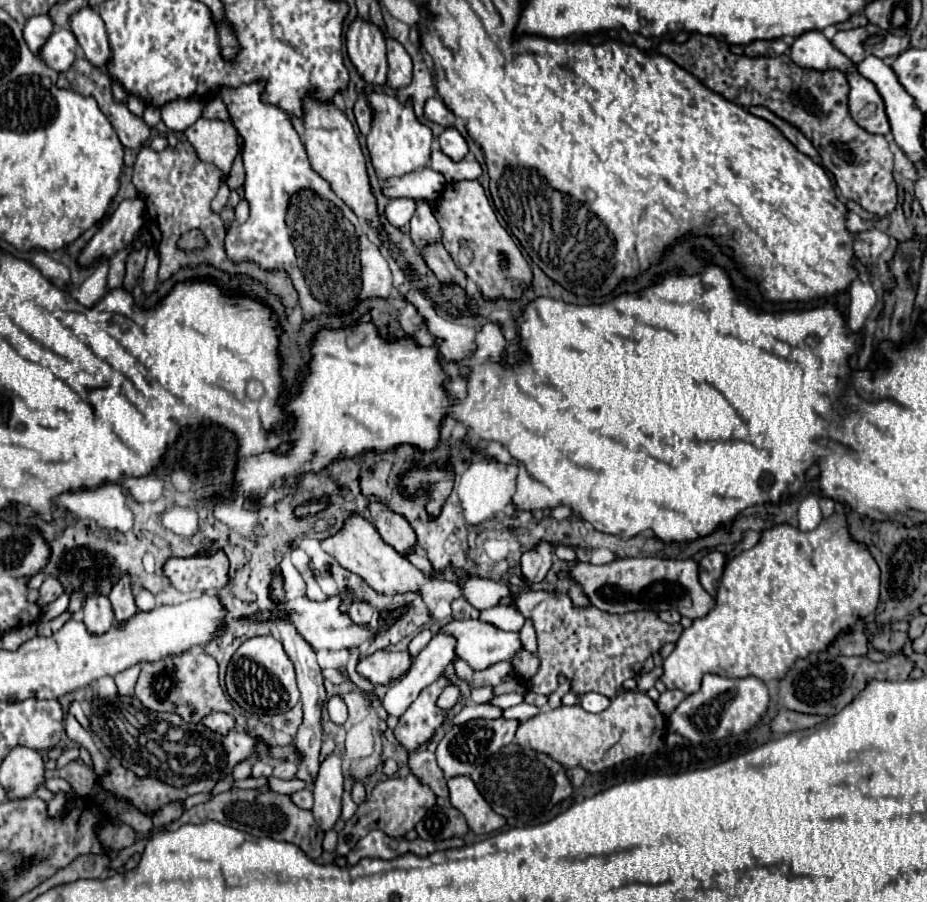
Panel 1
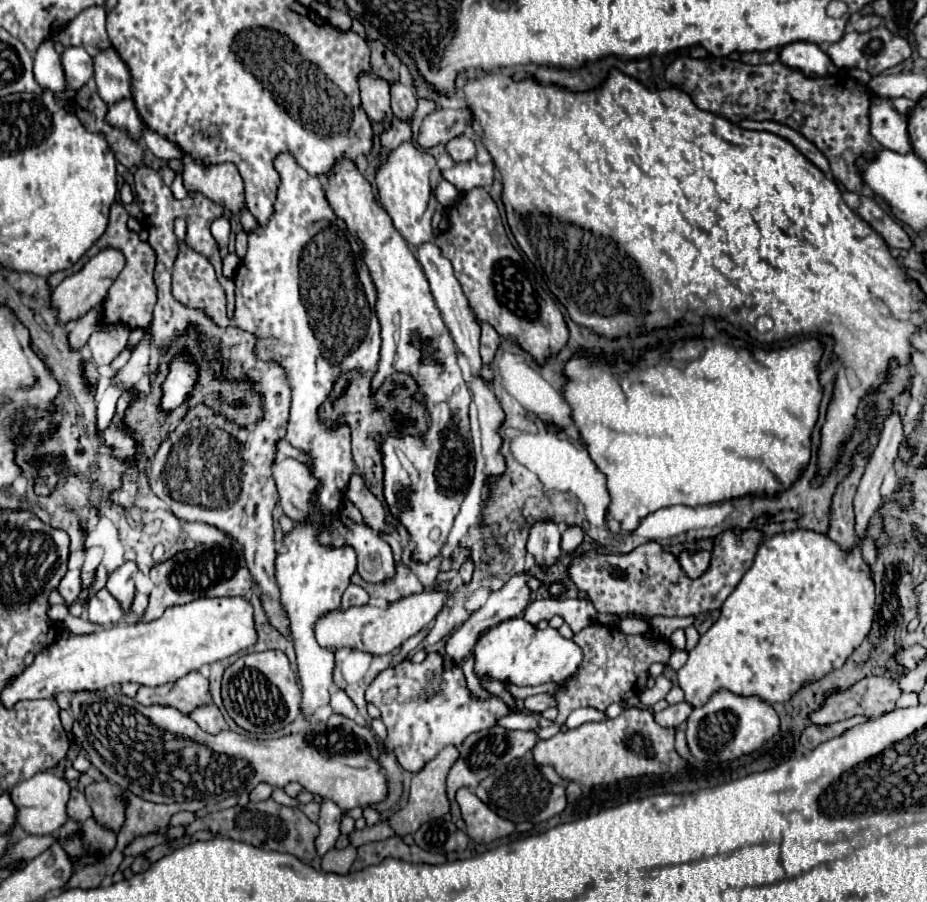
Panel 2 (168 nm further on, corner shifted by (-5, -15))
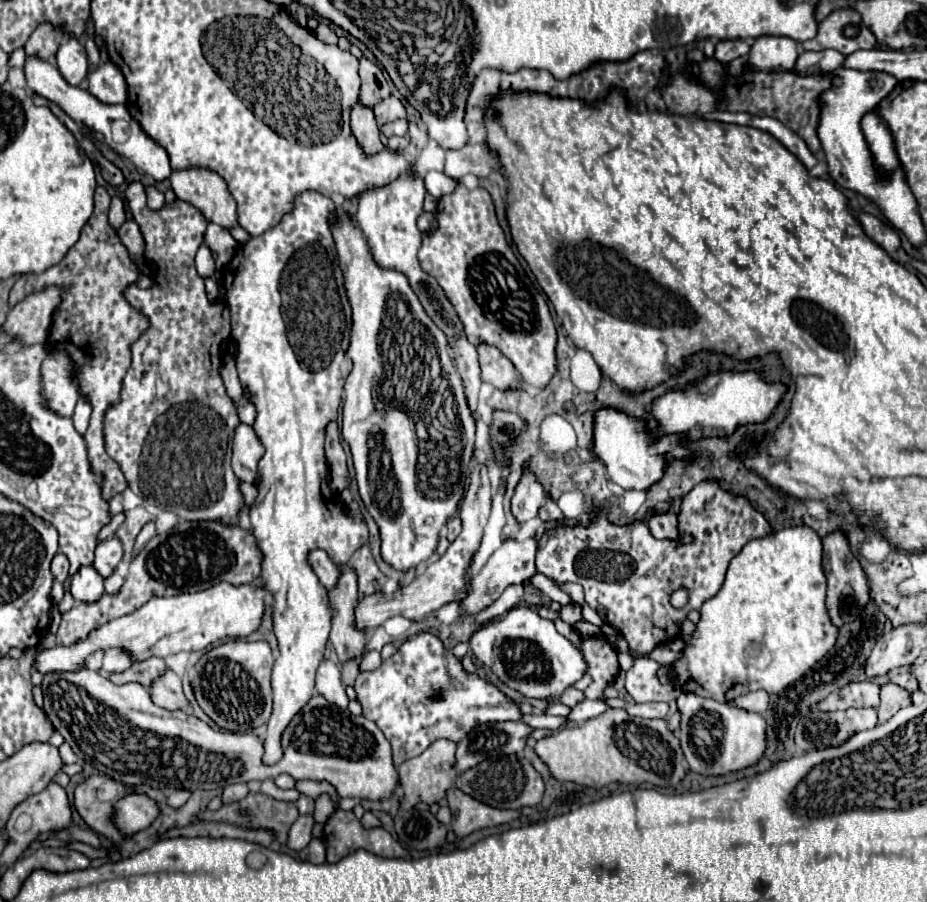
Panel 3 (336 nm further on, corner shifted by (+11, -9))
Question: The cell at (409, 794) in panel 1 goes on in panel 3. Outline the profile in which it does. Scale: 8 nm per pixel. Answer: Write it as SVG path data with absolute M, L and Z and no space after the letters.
M438 739L424 753L420 753L414 759L404 761L398 767L398 779L404 789L404 797L400 799L400 809L412 809L414 803L418 801L424 801L430 805L434 801L440 801L446 795L446 791L454 785L454 777L456 777L454 751L456 751L456 743L448 739Z

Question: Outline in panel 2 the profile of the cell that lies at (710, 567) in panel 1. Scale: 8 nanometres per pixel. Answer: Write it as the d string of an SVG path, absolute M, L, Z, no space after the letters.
M682 551L680 553L680 565L686 571L688 577L700 577L710 563L710 553L708 551Z

